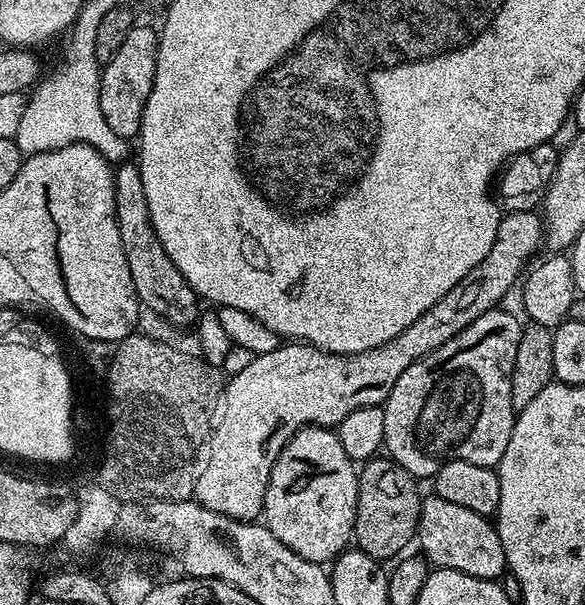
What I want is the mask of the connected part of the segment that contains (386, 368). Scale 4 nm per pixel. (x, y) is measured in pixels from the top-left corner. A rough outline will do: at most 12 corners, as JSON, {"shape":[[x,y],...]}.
{"shape":[[534,210],[380,348],[281,344],[225,379],[194,498],[257,519],[305,426],[382,406],[404,368],[503,305]]}

